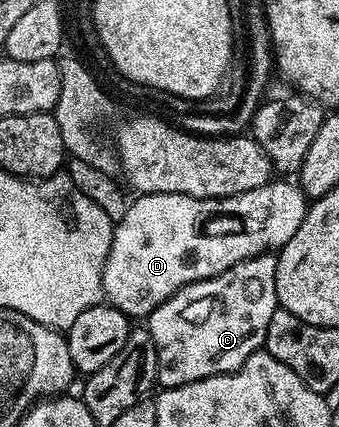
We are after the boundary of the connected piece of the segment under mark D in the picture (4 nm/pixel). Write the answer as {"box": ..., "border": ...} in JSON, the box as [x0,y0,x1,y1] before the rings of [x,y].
{"box":[101,178,307,318],"border":[[[273,178],[269,183],[259,186],[255,190],[247,190],[243,194],[235,194],[227,198],[215,198],[214,200],[204,200],[203,198],[191,198],[187,194],[167,194],[166,192],[147,192],[136,197],[137,201],[130,203],[123,215],[123,220],[114,223],[113,241],[111,242],[111,250],[107,254],[107,262],[103,266],[103,286],[101,291],[104,299],[113,307],[120,310],[122,314],[130,318],[148,318],[160,304],[167,302],[167,298],[171,298],[183,286],[187,286],[191,282],[199,282],[211,278],[215,274],[223,274],[223,270],[227,270],[231,266],[235,266],[239,262],[243,262],[247,258],[255,258],[256,256],[264,256],[266,254],[276,253],[291,238],[291,234],[295,234],[295,230],[299,230],[299,226],[303,222],[307,211],[307,197],[296,183],[288,184],[288,179]]]}

